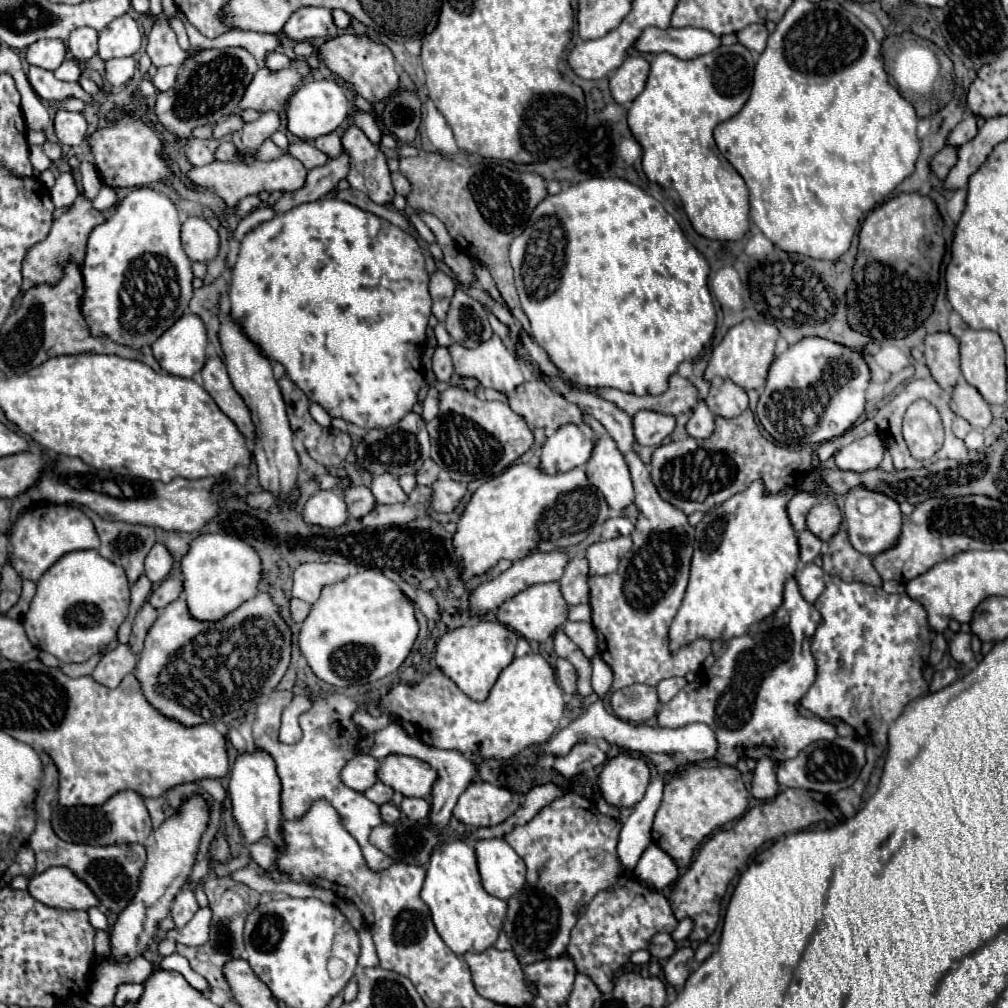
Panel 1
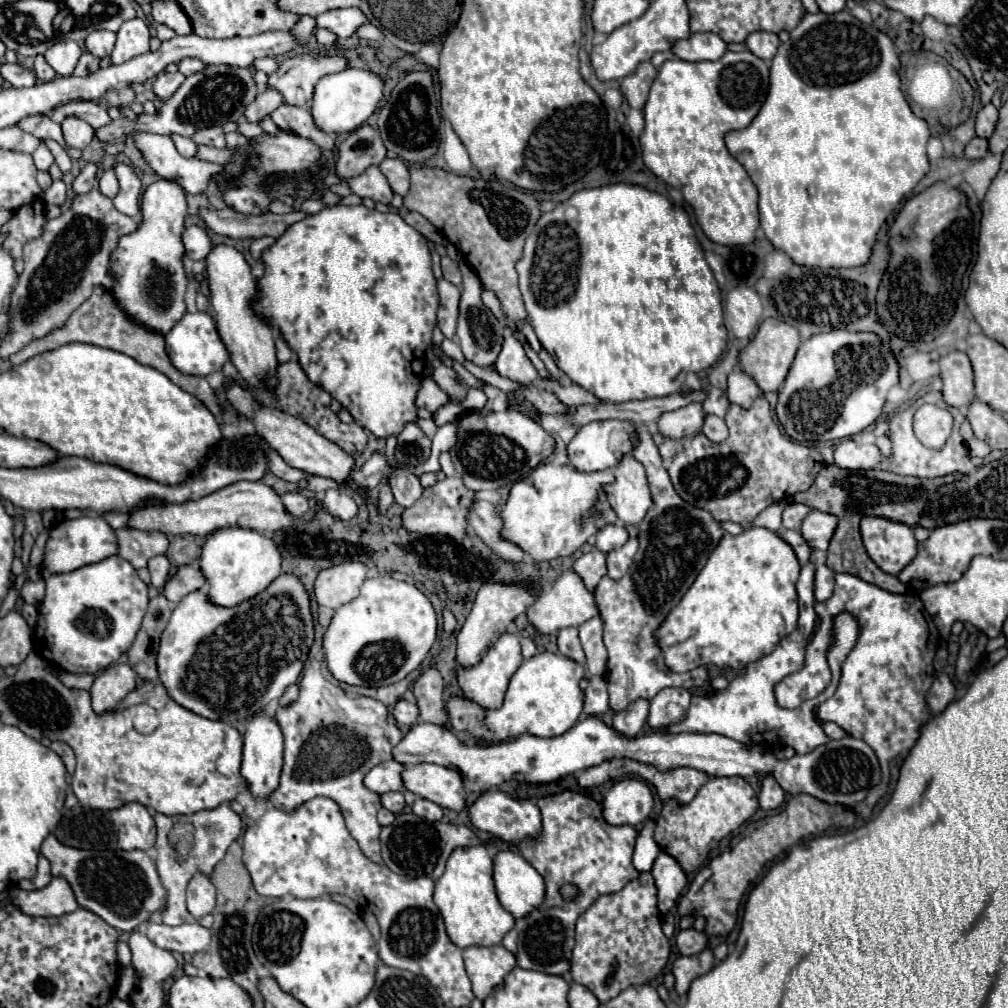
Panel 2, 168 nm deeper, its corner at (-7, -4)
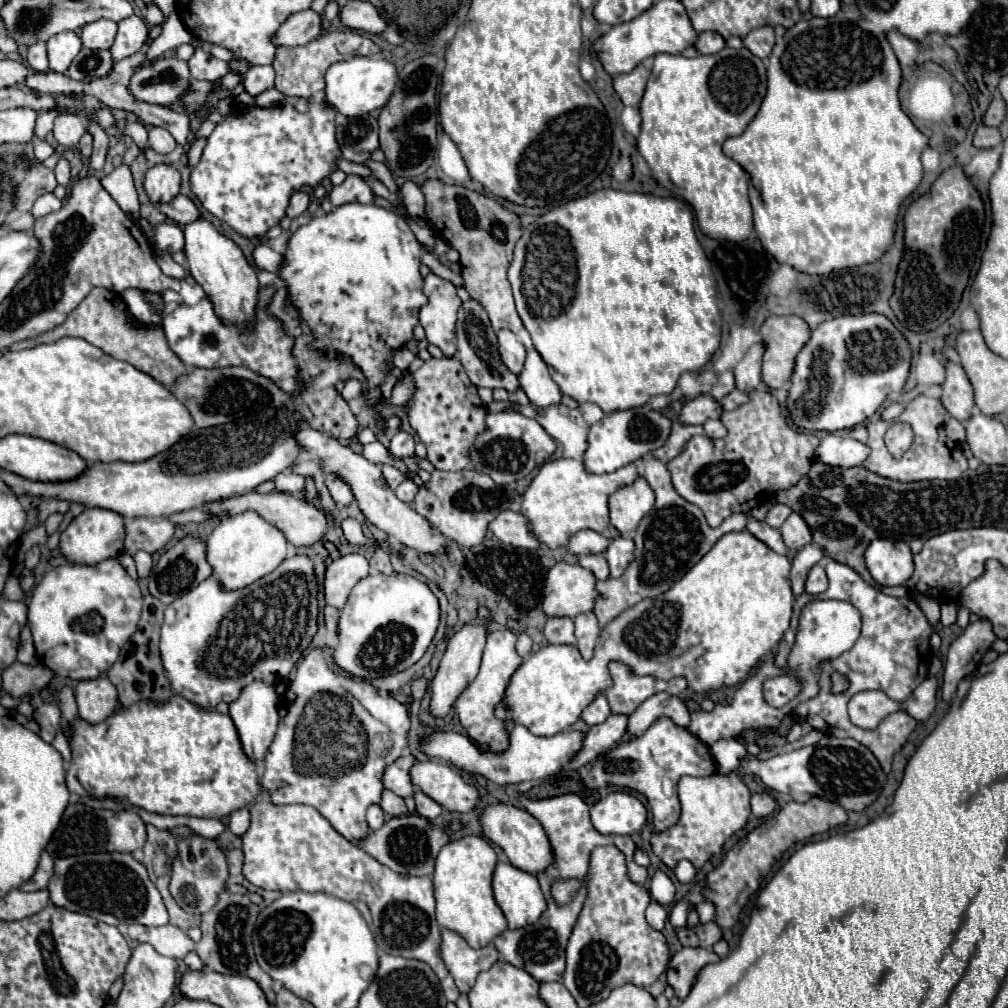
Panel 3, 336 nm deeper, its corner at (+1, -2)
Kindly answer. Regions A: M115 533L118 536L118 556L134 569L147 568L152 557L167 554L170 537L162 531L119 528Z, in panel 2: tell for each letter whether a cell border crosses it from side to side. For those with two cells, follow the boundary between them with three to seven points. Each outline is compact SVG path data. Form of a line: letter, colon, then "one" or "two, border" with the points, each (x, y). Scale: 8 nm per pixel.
A: one

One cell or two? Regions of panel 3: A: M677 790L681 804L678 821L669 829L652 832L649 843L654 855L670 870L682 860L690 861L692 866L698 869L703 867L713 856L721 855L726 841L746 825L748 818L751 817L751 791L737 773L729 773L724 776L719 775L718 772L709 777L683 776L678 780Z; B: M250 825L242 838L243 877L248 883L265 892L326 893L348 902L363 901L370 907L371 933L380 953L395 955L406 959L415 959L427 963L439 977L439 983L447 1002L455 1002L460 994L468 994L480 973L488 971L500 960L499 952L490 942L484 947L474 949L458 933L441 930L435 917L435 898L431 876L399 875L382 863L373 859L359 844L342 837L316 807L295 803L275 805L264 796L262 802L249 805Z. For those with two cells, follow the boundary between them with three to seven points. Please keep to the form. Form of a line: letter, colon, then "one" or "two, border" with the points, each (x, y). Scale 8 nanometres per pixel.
A: one
B: two, border (441, 930), (440, 957), (455, 982), (455, 986), (461, 993)

